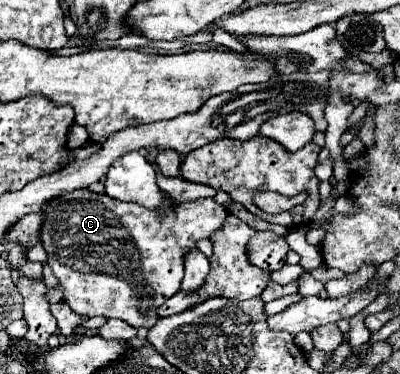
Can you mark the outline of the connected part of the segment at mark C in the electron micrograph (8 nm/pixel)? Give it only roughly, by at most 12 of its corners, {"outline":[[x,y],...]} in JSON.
{"outline":[[76,190],[42,246],[80,316],[152,328],[228,216]]}

